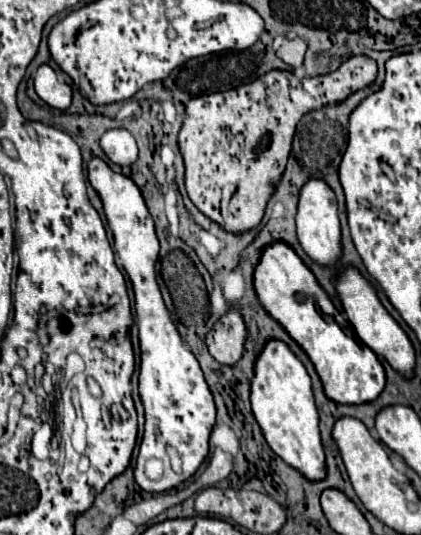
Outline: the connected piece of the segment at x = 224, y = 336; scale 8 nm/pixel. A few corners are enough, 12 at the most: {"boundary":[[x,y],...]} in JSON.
{"boundary":[[232,307],[208,333],[210,355],[234,365],[244,351],[246,323]]}

